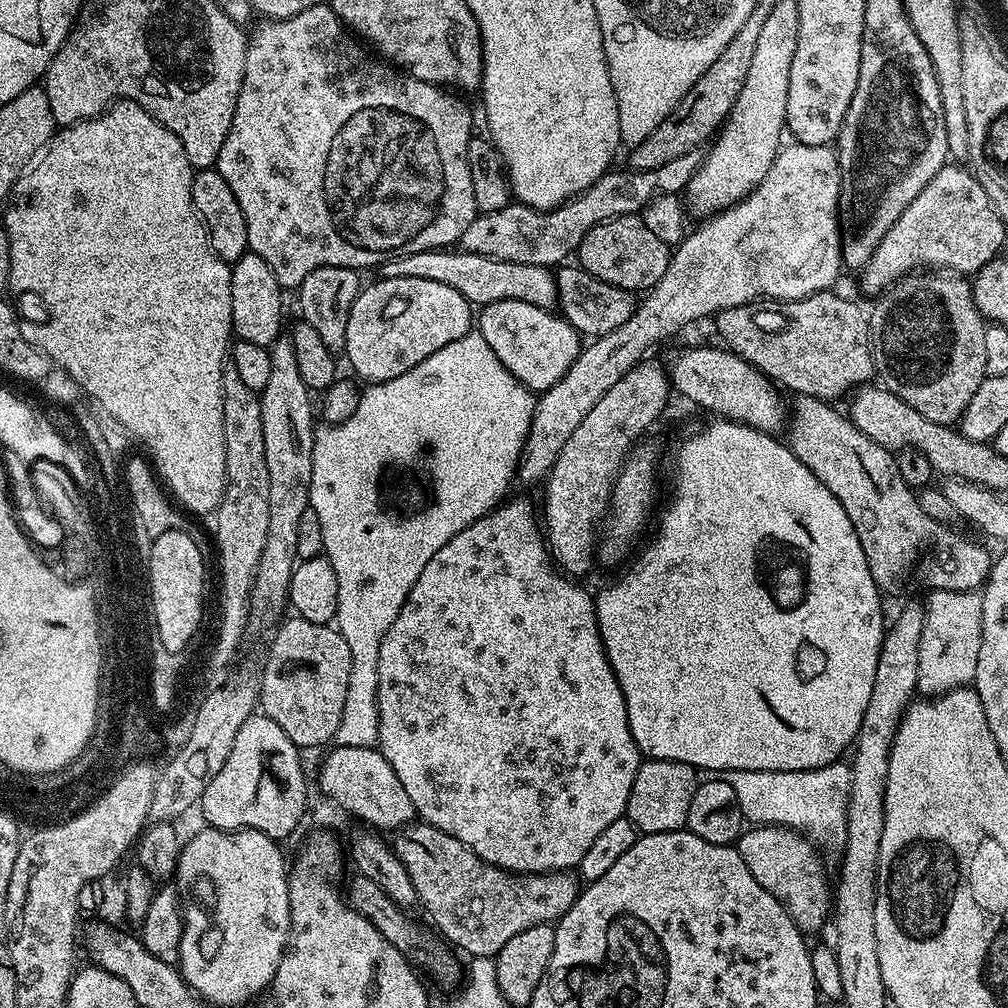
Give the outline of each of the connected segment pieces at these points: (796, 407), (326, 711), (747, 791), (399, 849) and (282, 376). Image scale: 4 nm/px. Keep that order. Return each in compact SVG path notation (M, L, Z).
M797 395L790 404L790 425L787 427L786 443L792 453L842 502L858 542L862 542L862 554L870 566L870 574L880 587L881 593L900 596L911 588L923 590L958 590L973 592L983 585L992 568L993 557L976 540L968 536L959 536L949 525L930 518L920 505L920 497L902 478L898 470L895 455L889 449L878 446L874 438L868 438L852 425L843 411L840 412L831 403L819 400L816 396Z
M293 615L291 619L285 619L272 636L272 645L264 660L264 673L258 676L259 707L263 715L269 716L271 720L278 722L278 726L282 726L282 730L286 730L286 738L290 738L290 742L294 742L297 748L320 748L323 744L331 745L335 741L336 731L342 722L342 706L346 706L346 686L350 686L350 646L346 646L346 638L342 638L335 627L306 622L298 615Z
M837 762L801 772L726 772L722 779L734 786L740 815L756 826L793 829L805 837L820 838L826 844L843 845L846 838L848 795L851 767Z
M413 822L408 827L399 829L395 836L396 853L414 882L419 907L424 907L432 915L431 927L453 949L461 953L469 952L469 957L472 958L495 958L502 946L506 946L506 942L514 938L514 934L522 934L522 930L530 930L530 926L535 924L559 921L561 916L568 913L570 906L574 906L582 891L581 881L571 871L530 872L524 875L503 872L498 866L488 864L478 854L471 852L466 845L458 842L458 838L438 830L432 824Z
M291 339L274 341L270 351L270 379L260 393L262 434L266 438L266 471L270 474L270 524L266 530L266 546L262 546L262 558L252 583L250 616L255 623L257 620L260 624L275 625L285 615L292 569L298 560L298 521L310 507L308 499L316 433L312 424L314 396L306 382L302 382L302 374L298 374L298 358L294 358Z

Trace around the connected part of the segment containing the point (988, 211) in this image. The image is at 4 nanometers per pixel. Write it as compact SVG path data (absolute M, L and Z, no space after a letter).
M949 162L925 188L902 210L898 222L886 230L882 242L876 245L870 262L866 262L860 276L860 288L871 298L879 297L904 277L913 275L917 270L947 270L952 274L975 274L1001 255L1000 247L1004 244L1006 222L992 205L991 198L976 181L975 171L969 170L960 162Z

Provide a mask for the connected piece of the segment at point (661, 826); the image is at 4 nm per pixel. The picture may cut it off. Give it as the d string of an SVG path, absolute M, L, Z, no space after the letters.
M649 760L641 763L638 774L634 774L634 786L630 786L630 802L626 818L634 825L640 834L662 834L663 832L678 832L687 825L690 814L690 802L696 793L698 783L697 769L691 768L677 760Z

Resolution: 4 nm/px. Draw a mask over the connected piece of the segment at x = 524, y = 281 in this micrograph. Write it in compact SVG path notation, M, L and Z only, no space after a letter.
M433 250L406 254L402 258L394 258L379 265L378 272L386 280L430 278L430 282L442 282L442 286L454 286L454 290L458 290L458 294L462 294L462 298L466 298L473 306L517 300L530 302L530 306L551 309L557 303L556 278L549 269L526 262L491 260L489 256L463 250Z

